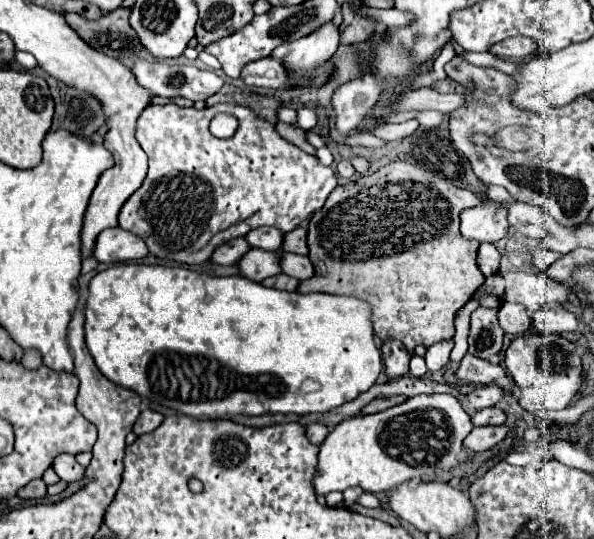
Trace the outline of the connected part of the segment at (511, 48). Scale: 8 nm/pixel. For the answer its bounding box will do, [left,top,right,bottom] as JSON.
[491,37,539,59]

